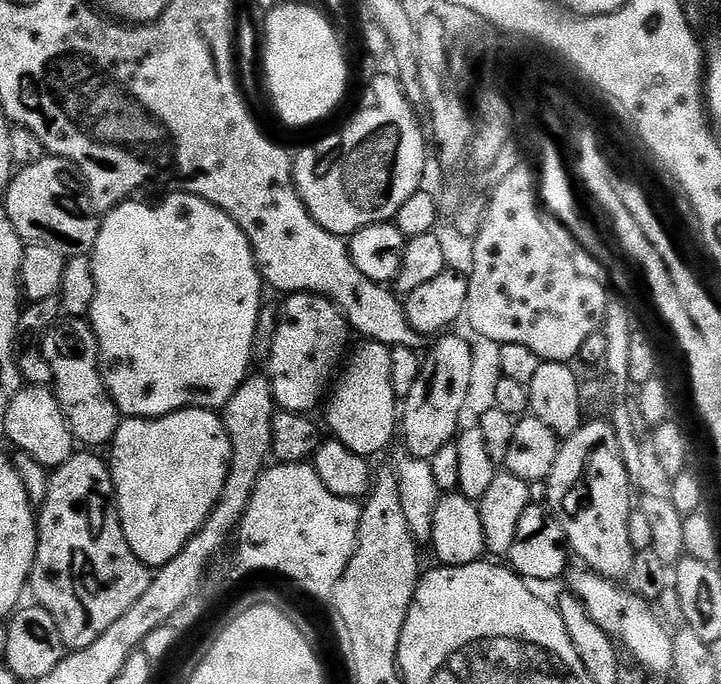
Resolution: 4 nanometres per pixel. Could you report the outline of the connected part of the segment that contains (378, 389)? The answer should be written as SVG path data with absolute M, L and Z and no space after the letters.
M364 342L361 345L353 356L351 353L347 357L346 367L339 373L340 381L338 376L327 397L326 408L328 404L328 428L332 431L329 433L354 454L372 458L375 452L382 451L391 442L395 432L397 435L398 397L390 382L392 349L387 344Z

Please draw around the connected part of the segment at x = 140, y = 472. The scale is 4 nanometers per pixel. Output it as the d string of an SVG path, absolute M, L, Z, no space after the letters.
M183 408L169 416L124 418L110 445L112 485L116 487L115 505L130 550L150 570L166 566L186 546L186 542L204 525L220 500L232 457L230 438L223 419L206 408Z

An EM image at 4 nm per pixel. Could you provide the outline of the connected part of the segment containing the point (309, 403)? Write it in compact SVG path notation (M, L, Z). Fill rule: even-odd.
M297 292L285 300L288 301L279 309L277 332L274 334L272 356L266 361L266 372L271 379L272 396L279 411L312 414L319 404L321 407L330 381L345 359L344 347L348 344L350 329L343 312L324 296Z

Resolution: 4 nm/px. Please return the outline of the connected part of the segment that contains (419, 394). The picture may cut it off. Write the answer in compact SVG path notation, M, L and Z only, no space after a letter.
M444 334L435 341L432 353L420 365L418 382L402 400L402 436L407 455L431 461L442 446L453 443L461 431L460 415L472 388L472 348L460 336Z

